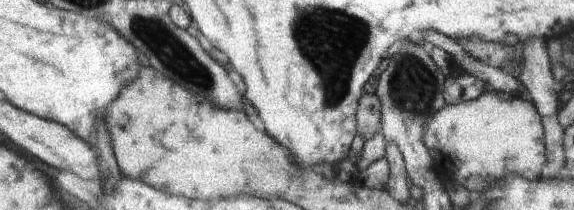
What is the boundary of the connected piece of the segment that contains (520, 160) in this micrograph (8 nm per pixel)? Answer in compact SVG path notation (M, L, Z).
M486 91L482 93L479 97L475 99L464 101L458 104L444 105L435 115L431 116L431 120L428 119L427 123L424 125L423 143L426 145L428 150L438 150L440 154L444 154L452 164L454 164L454 178L458 184L464 186L466 190L469 190L472 194L483 194L488 190L488 188L493 188L496 182L504 181L509 175L518 175L519 177L527 178L531 181L537 181L542 179L542 170L544 170L544 164L546 164L545 155L545 142L544 142L544 131L542 126L542 121L536 107L530 101L526 101L520 98L519 95L509 95L505 92L497 91Z

